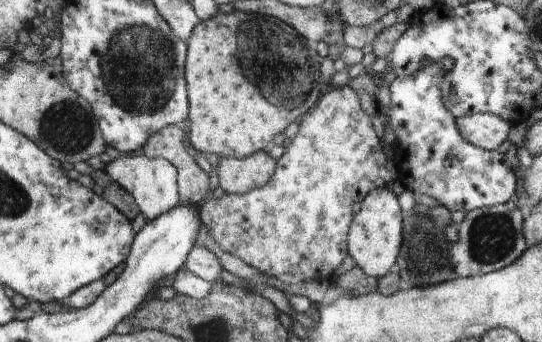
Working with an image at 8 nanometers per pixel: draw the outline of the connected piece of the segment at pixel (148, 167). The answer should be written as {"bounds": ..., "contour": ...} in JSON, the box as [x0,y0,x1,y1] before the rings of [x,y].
{"bounds":[105,152,181,221],"contour":[[[141,152],[123,154],[106,165],[105,171],[113,182],[121,185],[131,194],[138,204],[140,212],[149,221],[163,213],[168,213],[181,203],[181,196],[178,193],[178,170],[171,161],[163,157],[149,158]]]}

